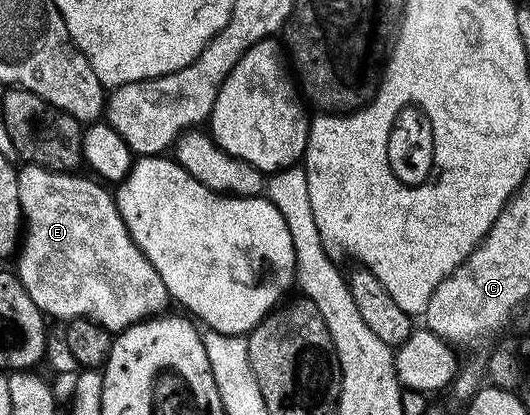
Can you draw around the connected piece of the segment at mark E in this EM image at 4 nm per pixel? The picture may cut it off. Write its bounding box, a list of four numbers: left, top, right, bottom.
[16,165,171,333]

